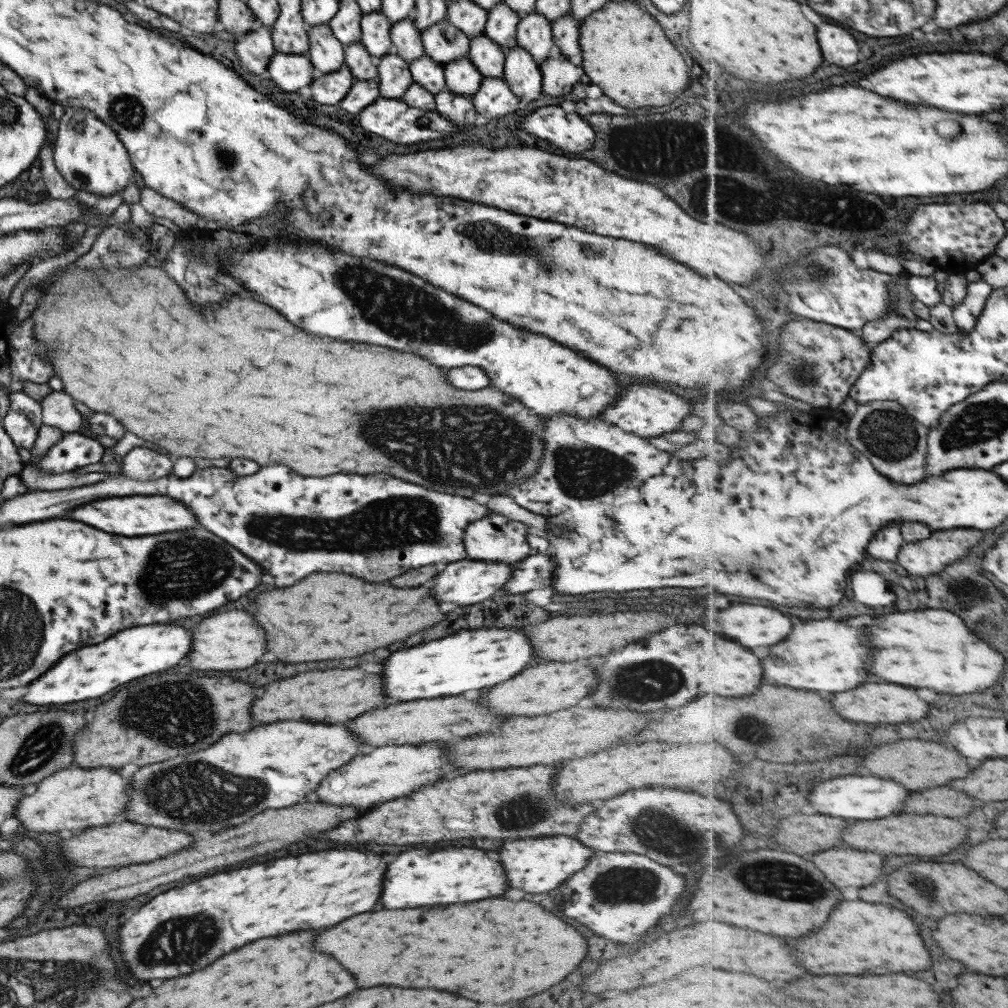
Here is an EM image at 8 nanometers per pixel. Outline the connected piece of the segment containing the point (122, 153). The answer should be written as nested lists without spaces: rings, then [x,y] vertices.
[[[64,107],[52,148],[52,160],[61,178],[76,192],[110,196],[124,190],[135,176],[128,153],[114,131],[105,126],[87,108]]]

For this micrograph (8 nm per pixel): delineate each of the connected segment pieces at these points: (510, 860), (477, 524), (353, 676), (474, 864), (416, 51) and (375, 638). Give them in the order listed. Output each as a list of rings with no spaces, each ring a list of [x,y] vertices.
[[[553,836],[553,838],[523,838],[505,842],[499,848],[499,864],[507,872],[507,886],[517,888],[527,894],[541,894],[547,890],[557,888],[567,876],[581,870],[591,858],[591,850],[583,844],[575,842],[567,836]]]
[[[491,513],[481,517],[479,520],[470,522],[463,529],[462,541],[466,558],[473,561],[505,562],[505,564],[513,565],[523,560],[525,554],[529,554],[527,532],[529,532],[529,526],[505,516]]]
[[[347,668],[347,670],[325,670],[325,672],[303,672],[293,678],[273,682],[265,688],[263,698],[259,696],[251,706],[251,718],[255,722],[275,720],[303,720],[303,722],[345,722],[361,712],[379,708],[385,702],[379,690],[379,678],[375,674]]]
[[[447,848],[447,850],[409,850],[401,852],[387,864],[387,874],[383,874],[383,890],[379,896],[379,906],[383,910],[393,908],[417,908],[433,904],[455,904],[455,902],[473,902],[481,898],[499,896],[505,890],[503,870],[495,860],[489,860],[481,850],[473,848]]]
[[[408,15],[391,25],[389,31],[391,51],[409,63],[423,54],[420,33],[413,26],[413,16]]]
[[[309,574],[295,586],[261,592],[255,598],[251,616],[263,626],[267,652],[279,662],[353,658],[403,640],[443,618],[429,588],[423,590],[421,596],[421,588],[397,590],[391,586],[367,584],[345,574]]]

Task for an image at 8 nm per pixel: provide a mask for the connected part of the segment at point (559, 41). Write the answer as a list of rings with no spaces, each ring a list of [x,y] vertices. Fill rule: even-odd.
[[[563,14],[551,23],[551,38],[556,52],[561,56],[567,56],[567,60],[573,66],[581,64],[579,58],[578,30],[579,22],[571,14]]]

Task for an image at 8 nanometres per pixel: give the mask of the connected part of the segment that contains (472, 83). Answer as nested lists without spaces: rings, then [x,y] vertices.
[[[467,53],[449,64],[443,66],[444,72],[444,90],[451,90],[453,94],[463,94],[463,96],[472,96],[479,88],[482,80],[479,70],[469,62]]]

